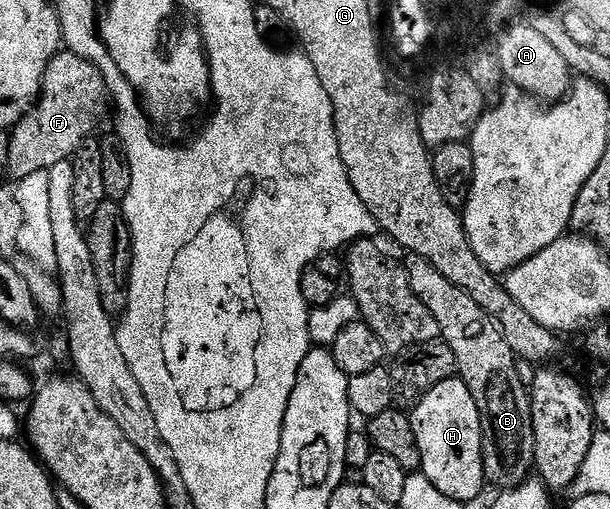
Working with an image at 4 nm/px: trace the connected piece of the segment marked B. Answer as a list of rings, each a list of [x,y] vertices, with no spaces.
[[[415,253],[409,254],[404,261],[406,271],[410,274],[410,282],[412,283],[412,291],[416,291],[418,298],[424,303],[424,307],[428,307],[428,311],[436,319],[438,331],[441,340],[452,347],[452,351],[456,355],[456,363],[458,364],[457,376],[462,378],[462,382],[468,387],[468,391],[472,391],[472,399],[476,399],[476,407],[480,411],[480,423],[482,424],[482,458],[484,459],[484,471],[486,472],[486,480],[491,486],[495,485],[495,490],[505,491],[507,489],[515,489],[523,483],[535,472],[534,467],[534,432],[532,431],[532,407],[530,406],[530,390],[526,389],[517,374],[517,360],[513,351],[508,347],[508,343],[504,339],[504,335],[498,329],[494,321],[480,307],[476,307],[476,303],[464,291],[460,291],[460,287],[456,287],[452,283],[448,283],[448,279],[444,279],[444,275],[440,275],[440,271],[436,271],[436,267],[432,267],[432,263],[428,263],[424,259],[420,259],[420,255]]]

